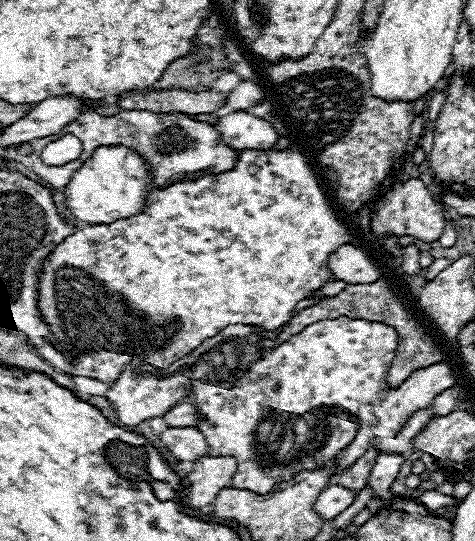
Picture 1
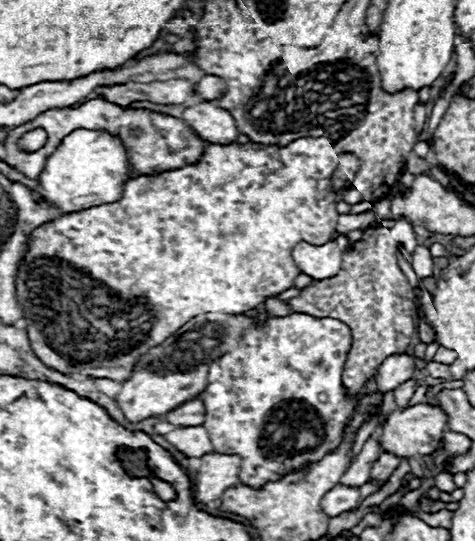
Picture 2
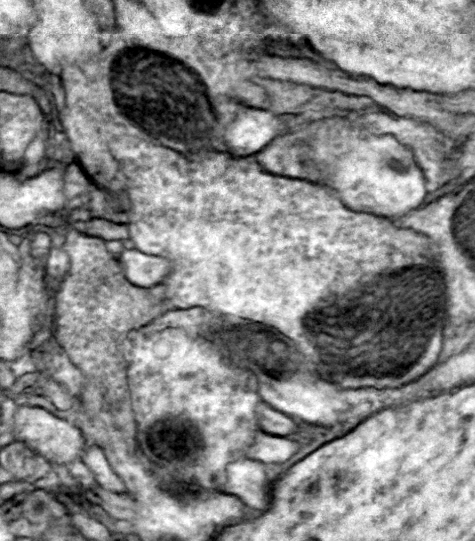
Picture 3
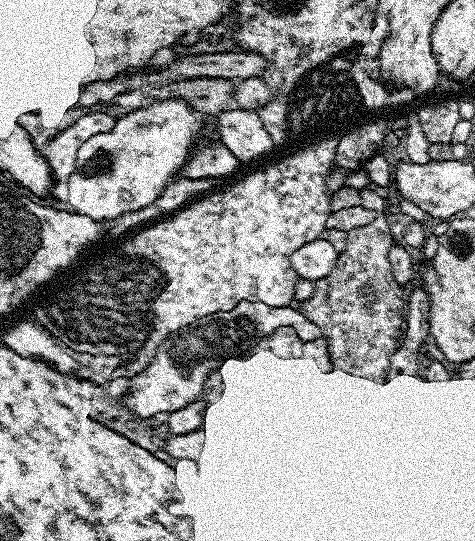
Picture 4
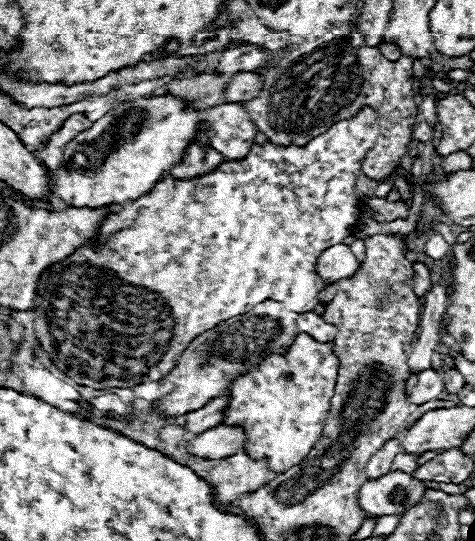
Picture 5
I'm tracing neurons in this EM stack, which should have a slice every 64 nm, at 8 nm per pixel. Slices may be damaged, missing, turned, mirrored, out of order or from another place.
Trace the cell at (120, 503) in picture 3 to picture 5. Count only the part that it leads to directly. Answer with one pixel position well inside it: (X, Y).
(392, 494)

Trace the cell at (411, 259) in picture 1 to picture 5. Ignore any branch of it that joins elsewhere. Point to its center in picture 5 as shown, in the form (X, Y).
(421, 284)

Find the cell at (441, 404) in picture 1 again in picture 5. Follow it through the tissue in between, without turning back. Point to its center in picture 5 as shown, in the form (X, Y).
(429, 385)

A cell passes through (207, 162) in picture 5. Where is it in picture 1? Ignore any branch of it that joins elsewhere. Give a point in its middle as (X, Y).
(177, 149)

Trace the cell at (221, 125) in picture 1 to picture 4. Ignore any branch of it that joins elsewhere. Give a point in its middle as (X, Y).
(242, 134)

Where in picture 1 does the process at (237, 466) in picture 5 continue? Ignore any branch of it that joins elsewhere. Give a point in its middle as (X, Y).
(209, 475)

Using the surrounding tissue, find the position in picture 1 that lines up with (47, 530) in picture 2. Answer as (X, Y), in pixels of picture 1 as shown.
(42, 532)

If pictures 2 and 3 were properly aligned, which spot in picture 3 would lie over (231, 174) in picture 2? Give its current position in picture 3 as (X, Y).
(236, 184)

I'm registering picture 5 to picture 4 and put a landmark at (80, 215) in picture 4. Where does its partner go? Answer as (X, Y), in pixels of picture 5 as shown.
(60, 207)

